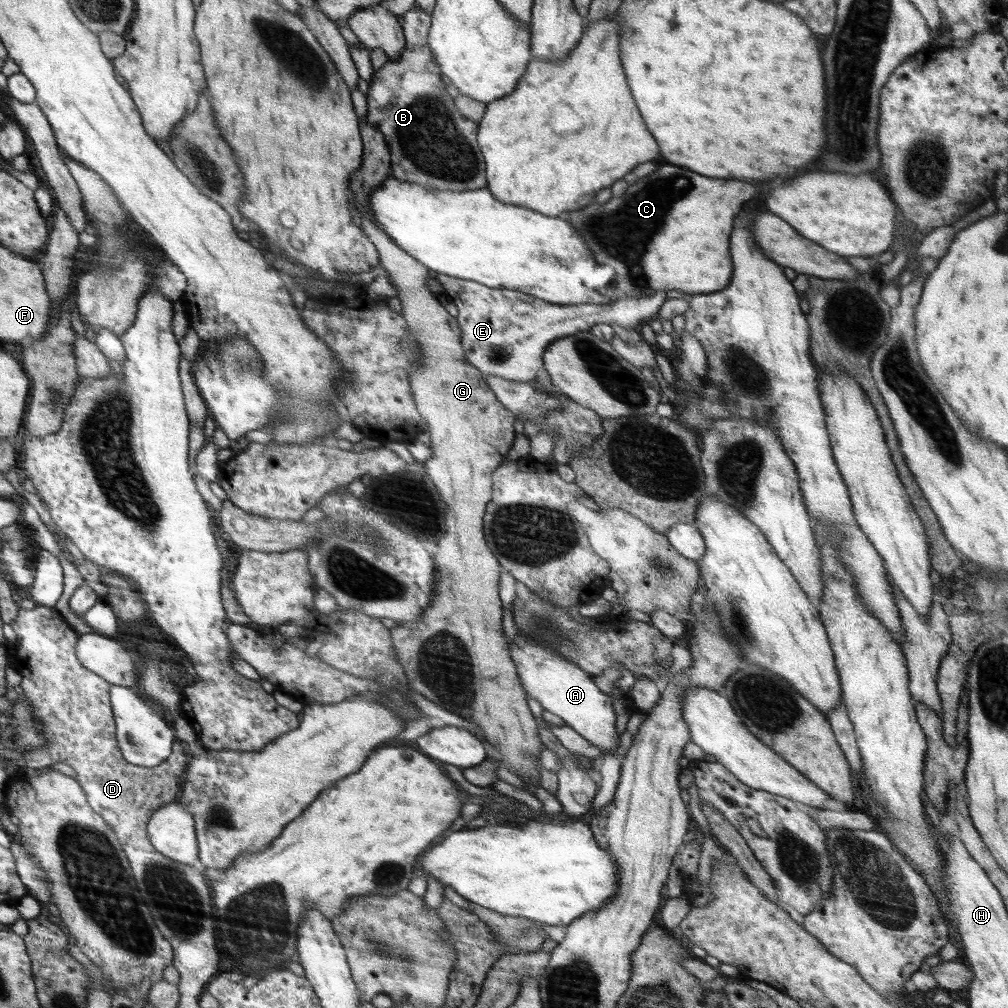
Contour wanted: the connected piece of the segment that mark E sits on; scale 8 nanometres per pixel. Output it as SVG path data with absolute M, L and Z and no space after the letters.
M441 273L435 279L442 285L458 308L457 323L461 330L461 344L467 361L481 373L499 376L516 382L534 382L543 366L544 351L558 341L578 331L589 331L598 323L619 324L639 329L645 321L654 318L667 301L669 290L659 290L650 296L628 298L624 296L603 305L584 303L559 305L546 302L519 290L494 289L478 282L466 281Z

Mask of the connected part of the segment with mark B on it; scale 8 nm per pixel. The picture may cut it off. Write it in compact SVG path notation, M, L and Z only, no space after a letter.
M412 8L402 15L405 22L406 48L395 61L388 61L374 71L367 101L368 122L378 127L392 152L392 174L397 179L418 183L439 191L476 190L487 186L484 157L477 143L479 123L466 118L446 91L446 80L428 44L431 16L421 8Z

